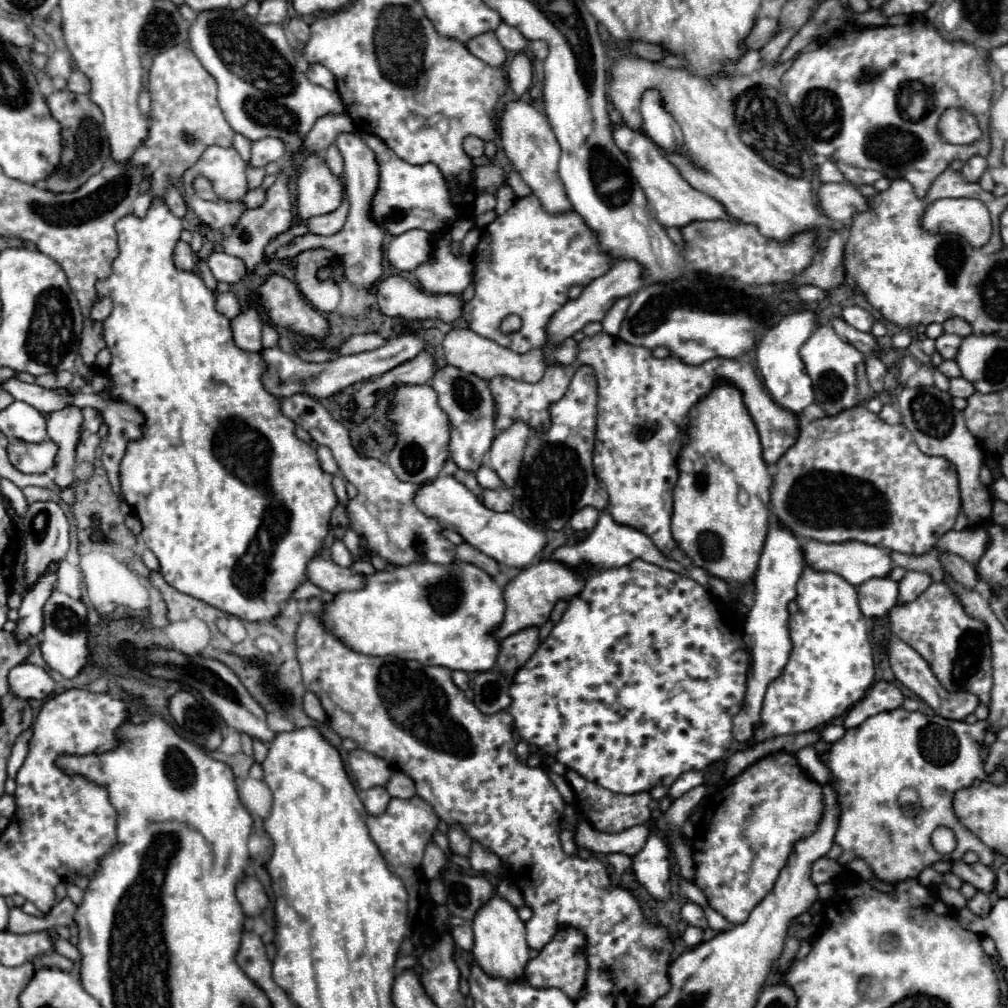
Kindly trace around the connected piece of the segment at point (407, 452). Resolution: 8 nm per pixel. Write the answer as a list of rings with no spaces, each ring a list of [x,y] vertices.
[[[398,386],[394,392],[394,406],[388,410],[388,418],[396,424],[398,442],[388,454],[388,464],[402,482],[422,484],[440,474],[448,458],[448,418],[438,406],[436,392],[428,386]]]

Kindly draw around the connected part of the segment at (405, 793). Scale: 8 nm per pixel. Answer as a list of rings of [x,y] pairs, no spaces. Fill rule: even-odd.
[[[396,770],[390,778],[390,782],[386,784],[386,790],[390,796],[394,798],[412,798],[416,794],[416,788],[414,788],[414,782],[400,770]]]

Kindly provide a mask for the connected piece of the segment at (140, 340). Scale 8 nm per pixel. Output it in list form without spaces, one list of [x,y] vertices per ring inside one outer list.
[[[162,198],[154,200],[146,218],[136,218],[136,216],[124,216],[122,220],[116,222],[116,232],[118,232],[118,248],[120,254],[112,262],[112,276],[106,280],[100,280],[98,286],[98,296],[110,296],[112,298],[112,312],[104,320],[104,340],[106,346],[112,354],[112,364],[108,368],[108,378],[112,380],[110,394],[116,396],[122,402],[128,402],[136,406],[138,410],[144,412],[146,424],[144,424],[144,436],[140,440],[132,440],[128,446],[126,456],[122,458],[120,466],[120,486],[126,502],[130,508],[140,516],[144,528],[140,532],[140,538],[146,542],[146,546],[156,554],[160,562],[160,572],[164,580],[174,586],[176,590],[194,596],[226,614],[234,614],[240,620],[250,620],[250,622],[270,622],[280,614],[280,604],[284,604],[294,590],[300,586],[300,582],[306,582],[306,560],[322,548],[324,538],[328,536],[330,530],[330,514],[336,506],[336,496],[332,490],[332,474],[326,474],[320,468],[320,462],[316,458],[316,450],[300,442],[294,434],[294,422],[280,414],[280,400],[272,396],[270,392],[264,390],[262,386],[262,372],[264,372],[264,362],[260,354],[250,354],[240,350],[234,340],[232,340],[232,330],[230,330],[230,320],[222,314],[216,312],[214,304],[216,298],[214,294],[204,286],[202,278],[198,278],[194,272],[178,270],[172,262],[172,252],[176,242],[180,240],[182,232],[182,220],[170,214],[168,206],[164,204]]]

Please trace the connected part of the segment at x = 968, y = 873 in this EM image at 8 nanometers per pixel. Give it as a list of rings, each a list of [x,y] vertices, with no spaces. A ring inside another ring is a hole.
[[[962,860],[954,862],[950,872],[954,876],[958,876],[962,882],[970,882],[974,888],[978,888],[980,892],[992,892],[994,890],[994,882],[996,882],[996,874],[990,866],[984,866],[980,862],[976,864],[966,864]]]

